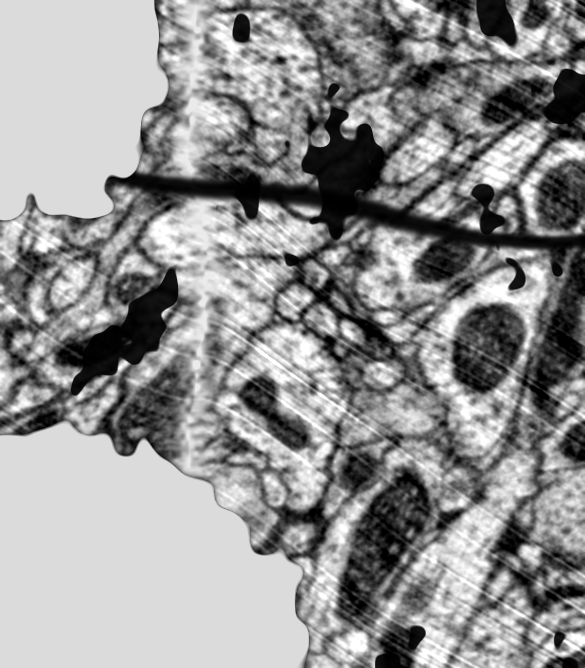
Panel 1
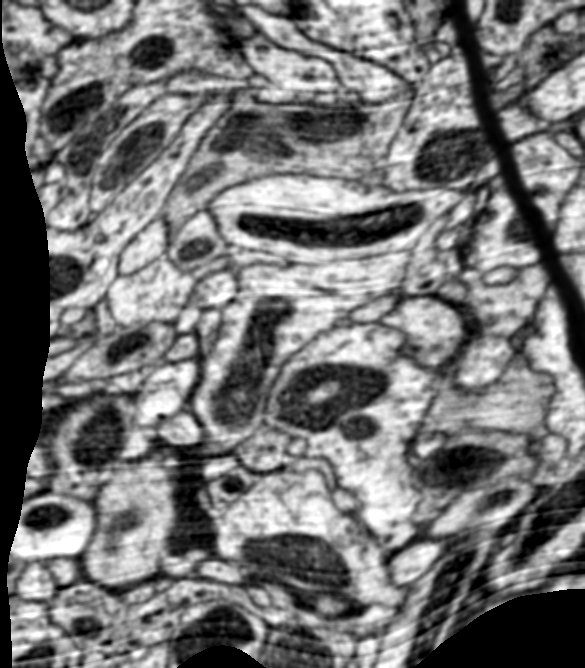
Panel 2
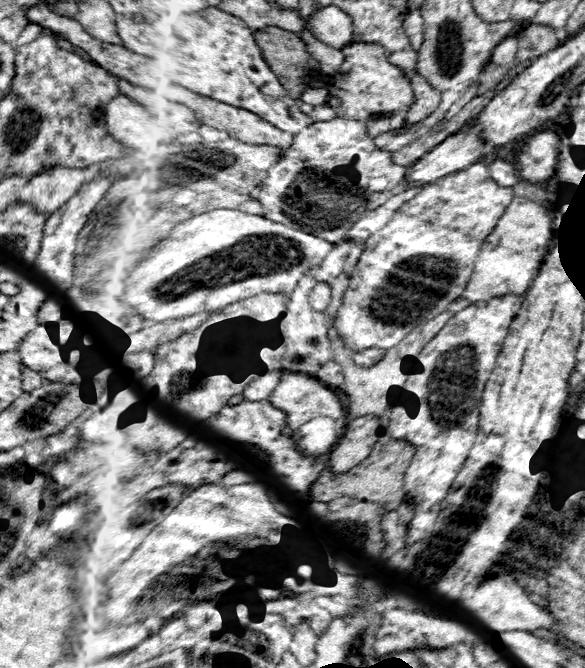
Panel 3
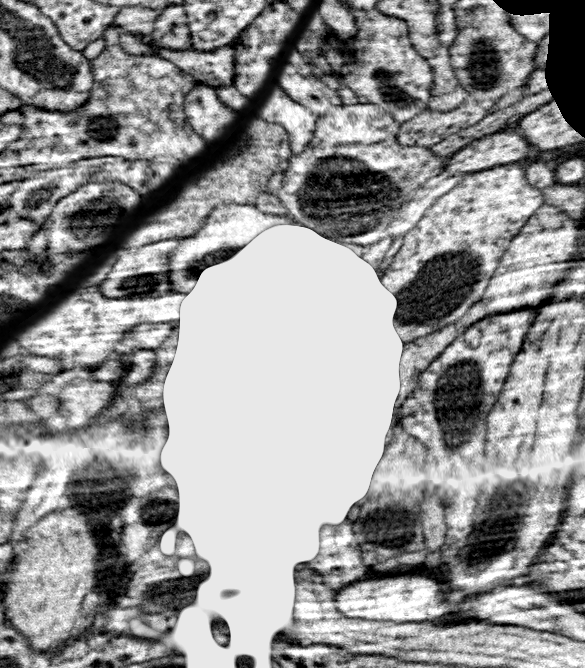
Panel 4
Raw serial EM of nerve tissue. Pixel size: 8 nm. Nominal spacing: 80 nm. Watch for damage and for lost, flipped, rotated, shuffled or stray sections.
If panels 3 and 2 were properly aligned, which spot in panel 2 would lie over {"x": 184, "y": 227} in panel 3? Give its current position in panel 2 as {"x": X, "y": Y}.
{"x": 297, "y": 183}

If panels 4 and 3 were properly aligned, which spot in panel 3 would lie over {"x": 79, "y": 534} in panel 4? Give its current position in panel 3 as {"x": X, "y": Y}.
{"x": 53, "y": 601}

